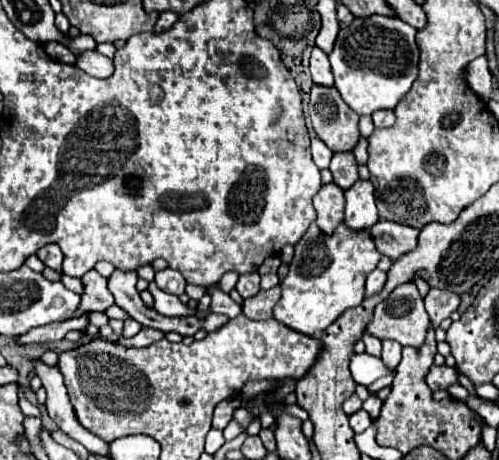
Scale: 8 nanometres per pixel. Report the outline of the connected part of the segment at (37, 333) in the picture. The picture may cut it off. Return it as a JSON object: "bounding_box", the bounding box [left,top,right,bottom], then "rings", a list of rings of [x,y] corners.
{"bounding_box":[18,313,90,343],"rings":[[[82,313],[80,317],[72,317],[72,319],[66,319],[66,321],[58,321],[58,323],[48,323],[44,327],[36,327],[36,329],[30,329],[26,335],[18,337],[20,343],[52,343],[52,341],[60,341],[68,331],[74,331],[74,329],[86,329],[90,325],[88,321],[90,313]]]}

